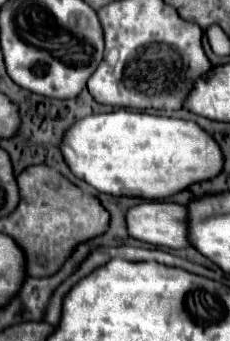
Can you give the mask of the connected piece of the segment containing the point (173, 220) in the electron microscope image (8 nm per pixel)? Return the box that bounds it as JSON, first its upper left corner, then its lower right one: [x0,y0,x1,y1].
[127,201,189,247]

